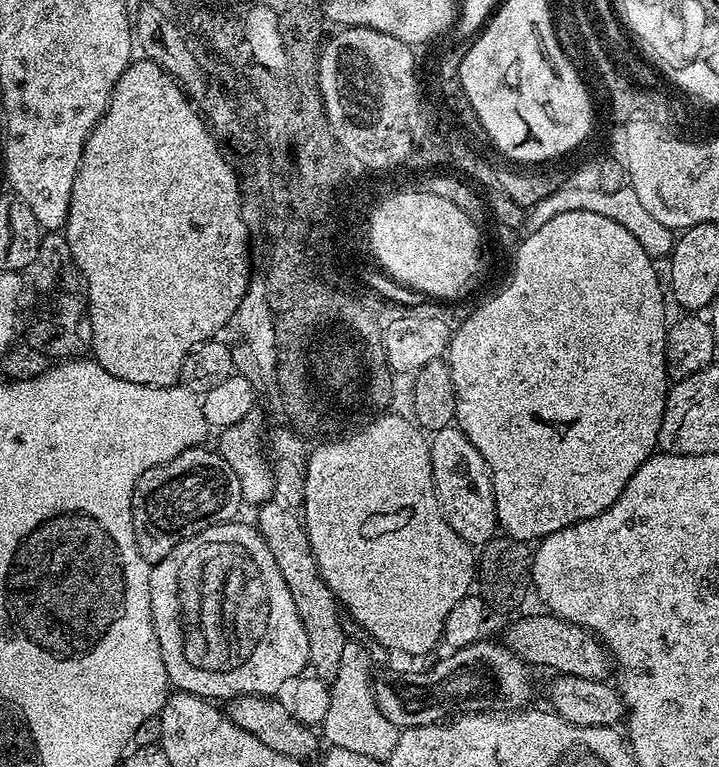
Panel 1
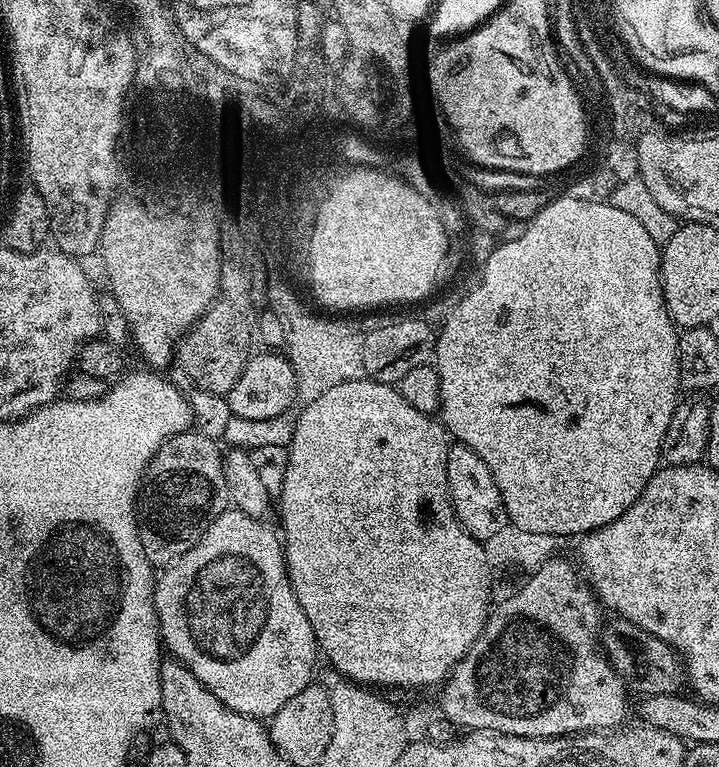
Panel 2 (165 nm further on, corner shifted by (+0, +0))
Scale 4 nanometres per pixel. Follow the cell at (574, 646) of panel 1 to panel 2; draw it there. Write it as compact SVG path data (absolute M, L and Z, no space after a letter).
M613 619L613 624L605 623L602 628L602 647L604 655L612 663L612 669L621 676L633 693L640 692L641 697L658 694L677 695L680 687L685 687L686 673L684 661L662 638L654 638L642 626L628 620Z

